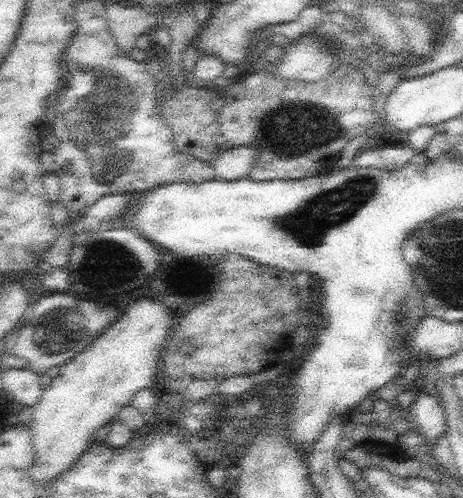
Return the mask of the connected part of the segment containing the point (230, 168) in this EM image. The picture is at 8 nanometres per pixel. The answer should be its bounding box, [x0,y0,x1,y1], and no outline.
[211,146,259,182]

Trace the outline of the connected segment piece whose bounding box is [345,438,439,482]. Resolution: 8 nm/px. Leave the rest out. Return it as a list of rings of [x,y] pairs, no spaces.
[[[367,438],[363,444],[355,446],[353,450],[347,450],[345,458],[349,462],[353,462],[359,472],[363,472],[365,468],[381,468],[381,470],[387,470],[389,474],[395,474],[405,480],[409,476],[419,476],[419,472],[423,468],[427,474],[425,478],[431,480],[431,476],[435,476],[435,482],[439,480],[439,476],[433,474],[427,464],[407,456],[403,446],[399,446],[399,444],[383,444],[383,442],[375,442],[371,438]]]

